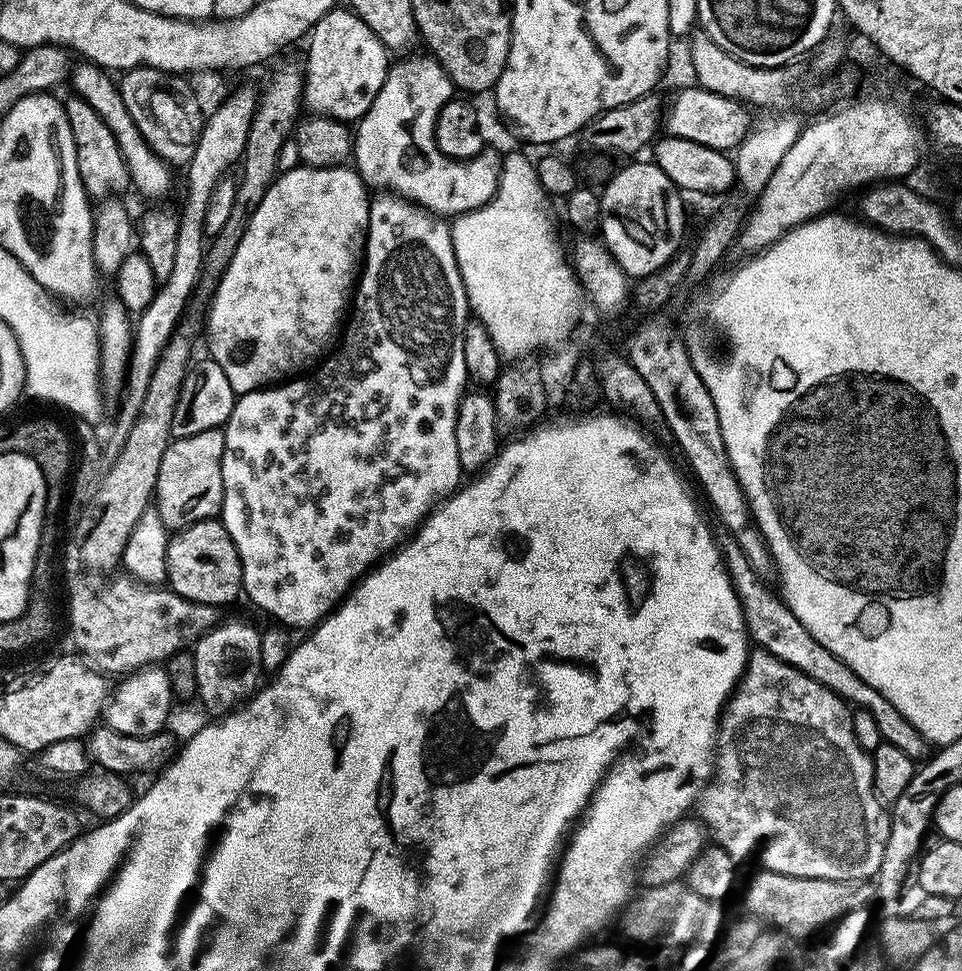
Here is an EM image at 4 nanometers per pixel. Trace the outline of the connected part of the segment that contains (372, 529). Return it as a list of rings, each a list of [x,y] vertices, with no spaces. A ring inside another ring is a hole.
[[[399,195],[396,196],[380,196],[377,200],[375,197],[368,205],[366,251],[362,257],[358,287],[354,292],[354,307],[339,341],[340,349],[338,344],[335,351],[315,369],[317,372],[313,376],[292,378],[287,382],[262,388],[258,392],[243,393],[237,399],[228,423],[222,429],[224,504],[220,508],[220,516],[240,555],[244,579],[243,595],[245,597],[248,595],[262,611],[269,612],[276,619],[273,621],[292,630],[295,628],[308,630],[319,624],[352,591],[365,572],[385,559],[393,550],[401,547],[428,519],[433,509],[457,491],[462,484],[462,479],[460,480],[462,469],[458,462],[458,442],[454,439],[454,426],[458,418],[460,398],[469,383],[466,362],[462,358],[464,327],[470,323],[468,296],[464,292],[464,283],[456,265],[451,227],[441,217]]]

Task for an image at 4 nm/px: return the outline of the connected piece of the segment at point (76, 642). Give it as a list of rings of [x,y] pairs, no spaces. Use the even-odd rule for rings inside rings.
[[[127,574],[112,577],[113,580],[101,588],[76,584],[68,596],[68,628],[72,631],[72,644],[77,648],[75,651],[98,672],[131,674],[139,669],[167,662],[176,652],[195,646],[218,623],[218,608],[215,604],[187,600],[167,586],[144,584]]]

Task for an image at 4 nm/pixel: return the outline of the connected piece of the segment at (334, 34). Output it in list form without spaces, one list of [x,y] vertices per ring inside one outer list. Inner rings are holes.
[[[333,10],[317,22],[310,33],[308,68],[303,69],[303,107],[332,120],[359,121],[365,116],[388,77],[389,53],[384,44],[351,10]]]

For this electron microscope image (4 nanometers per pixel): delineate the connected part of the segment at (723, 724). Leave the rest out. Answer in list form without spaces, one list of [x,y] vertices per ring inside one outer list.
[[[759,650],[749,651],[748,665],[744,667],[740,681],[736,684],[732,695],[729,696],[723,712],[720,713],[712,778],[704,787],[698,801],[699,819],[708,825],[715,843],[719,847],[725,848],[738,862],[744,862],[747,856],[753,856],[754,859],[760,860],[759,867],[761,869],[778,874],[797,876],[798,878],[826,878],[842,882],[871,881],[882,866],[886,842],[890,837],[891,818],[889,809],[876,794],[871,755],[865,748],[858,746],[858,738],[854,738],[852,714],[853,709],[848,701],[838,694],[834,694],[834,690],[822,686],[822,682],[814,682],[814,678],[802,674],[802,670],[798,670],[778,658],[774,658],[774,654]]]

